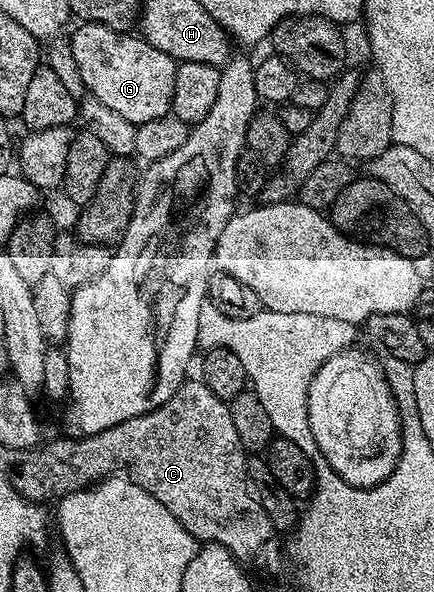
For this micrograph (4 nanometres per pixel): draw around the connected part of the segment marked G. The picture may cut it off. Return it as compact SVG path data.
M83 23L78 26L80 29L75 34L70 34L69 40L73 47L73 59L77 59L77 68L81 70L81 79L85 83L88 94L97 99L101 99L101 103L105 103L105 107L117 111L117 115L121 115L125 119L129 119L137 127L149 123L153 119L161 119L171 113L171 100L173 99L173 79L175 77L176 61L169 55L165 55L157 47L153 47L149 42L143 40L142 36L132 35L131 33L118 33L104 25L93 25L90 23Z

